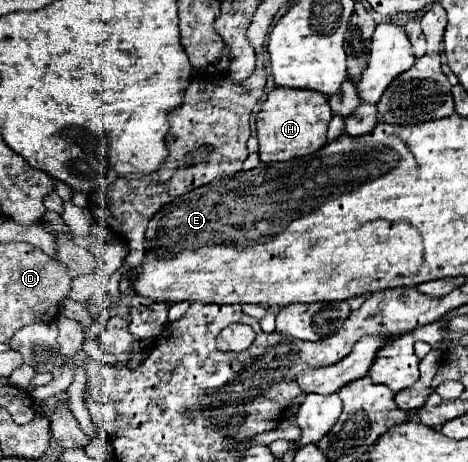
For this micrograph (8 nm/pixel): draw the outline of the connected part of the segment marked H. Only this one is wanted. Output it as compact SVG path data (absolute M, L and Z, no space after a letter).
M275 88L261 104L261 112L255 118L261 162L285 162L317 152L327 144L327 126L331 118L329 100L319 92Z

